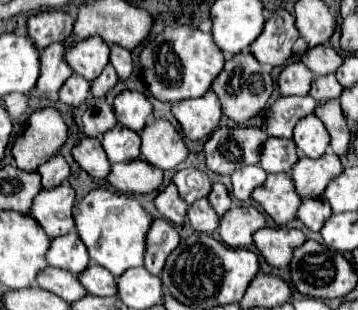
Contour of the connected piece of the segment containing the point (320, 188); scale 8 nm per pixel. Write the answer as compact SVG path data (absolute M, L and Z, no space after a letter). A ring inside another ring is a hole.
M326 152L326 156L318 160L300 156L292 172L292 178L296 182L296 192L302 198L320 198L328 182L334 180L338 172L342 172L342 164L334 152Z

